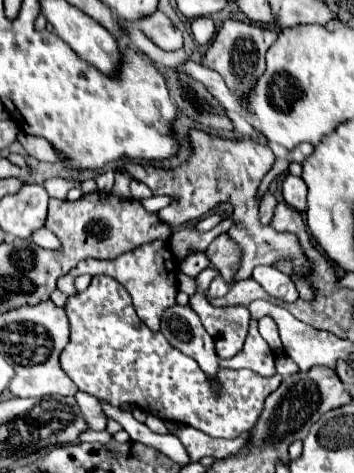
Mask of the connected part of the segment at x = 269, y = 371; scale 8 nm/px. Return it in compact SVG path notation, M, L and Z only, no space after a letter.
M251 318L249 330L244 342L244 348L230 360L220 362L222 368L250 368L260 376L272 376L274 374L274 360L272 350L262 340L258 331L258 321Z

